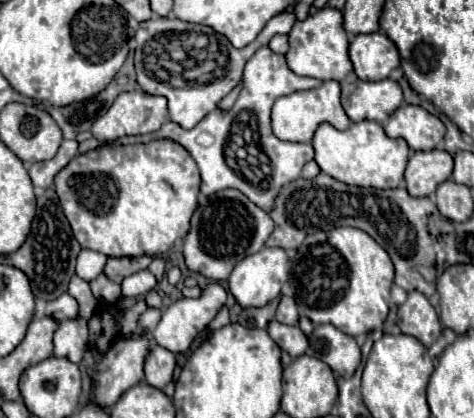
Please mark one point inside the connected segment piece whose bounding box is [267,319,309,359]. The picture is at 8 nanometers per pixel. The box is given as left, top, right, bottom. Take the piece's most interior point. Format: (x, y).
(290, 338)

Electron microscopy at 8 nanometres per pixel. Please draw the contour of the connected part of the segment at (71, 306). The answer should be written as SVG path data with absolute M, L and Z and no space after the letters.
M63 293L55 301L49 301L45 307L45 315L53 317L55 321L65 321L65 319L75 319L77 317L77 301L69 295Z

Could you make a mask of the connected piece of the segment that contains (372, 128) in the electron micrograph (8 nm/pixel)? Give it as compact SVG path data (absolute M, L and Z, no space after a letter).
M377 121L351 123L351 127L345 131L335 129L331 123L321 123L313 137L313 149L315 161L321 167L321 171L347 185L395 189L403 183L409 147L403 139L387 137Z

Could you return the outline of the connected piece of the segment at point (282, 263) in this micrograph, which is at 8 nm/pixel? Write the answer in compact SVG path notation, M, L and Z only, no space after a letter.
M263 247L259 253L245 257L241 263L235 265L229 277L229 291L237 299L241 307L263 307L271 299L275 299L281 291L281 285L289 279L289 257L283 249Z

